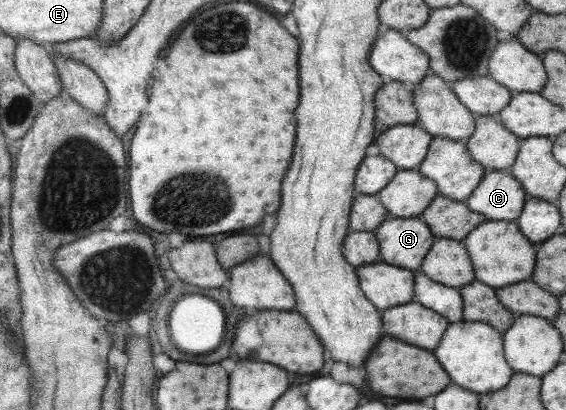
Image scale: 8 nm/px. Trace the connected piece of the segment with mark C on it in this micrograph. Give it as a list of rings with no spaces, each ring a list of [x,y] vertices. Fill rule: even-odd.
[[[487,170],[464,204],[489,220],[515,221],[527,195],[521,184],[502,170]]]

